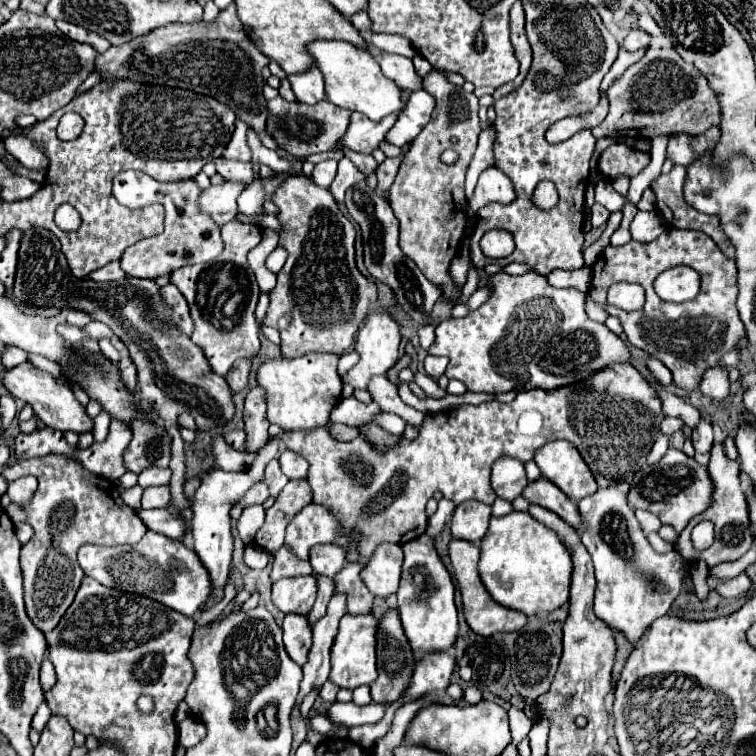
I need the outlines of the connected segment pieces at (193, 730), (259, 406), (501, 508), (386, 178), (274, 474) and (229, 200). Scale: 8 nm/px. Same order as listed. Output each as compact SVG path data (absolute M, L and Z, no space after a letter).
M186 718L178 724L178 742L182 746L196 746L206 736L206 726L194 718Z
M256 386L248 392L244 402L244 424L248 438L248 452L258 452L268 440L268 418L266 418L266 394Z
M496 498L496 502L492 504L492 514L494 516L506 516L510 514L514 508L512 508L512 502L504 500L504 498Z
M398 156L398 158L386 158L386 160L378 166L378 172L376 172L376 174L378 174L378 186L376 186L378 196L384 198L384 194L390 190L392 182L394 182L394 176L396 176L396 172L398 172L400 162L402 162L402 156Z
M272 460L272 462L268 464L266 474L264 474L264 480L268 482L268 486L270 486L270 494L272 494L272 496L278 496L280 490L286 486L288 478L282 474L278 460Z
M224 180L218 186L210 186L200 194L200 208L208 212L220 226L236 220L238 212L238 196L244 190L244 184Z

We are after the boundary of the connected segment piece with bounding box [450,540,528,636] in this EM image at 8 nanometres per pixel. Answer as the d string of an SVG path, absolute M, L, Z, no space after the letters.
M452 540L450 542L450 560L452 560L452 568L456 572L458 586L460 586L460 592L462 592L464 616L466 616L468 626L472 628L472 632L476 632L480 636L492 636L494 632L520 630L528 622L526 616L518 610L510 610L506 606L500 606L498 602L494 602L494 598L490 598L490 594L484 588L480 574L478 574L478 558L480 558L480 548L476 544L466 542L466 540Z

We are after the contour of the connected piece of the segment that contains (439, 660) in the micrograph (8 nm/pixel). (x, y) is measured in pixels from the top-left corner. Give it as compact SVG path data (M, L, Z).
M434 652L434 654L426 654L426 658L420 658L416 662L412 682L410 682L402 702L416 700L422 694L430 694L432 690L446 688L450 684L454 666L456 666L454 656L448 652Z

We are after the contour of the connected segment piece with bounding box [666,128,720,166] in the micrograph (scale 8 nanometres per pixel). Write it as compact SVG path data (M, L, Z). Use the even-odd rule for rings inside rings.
M710 128L702 136L686 136L686 134L672 136L670 142L668 142L668 154L666 156L674 164L688 166L696 156L714 148L718 144L718 140L720 140L720 130L718 128Z

